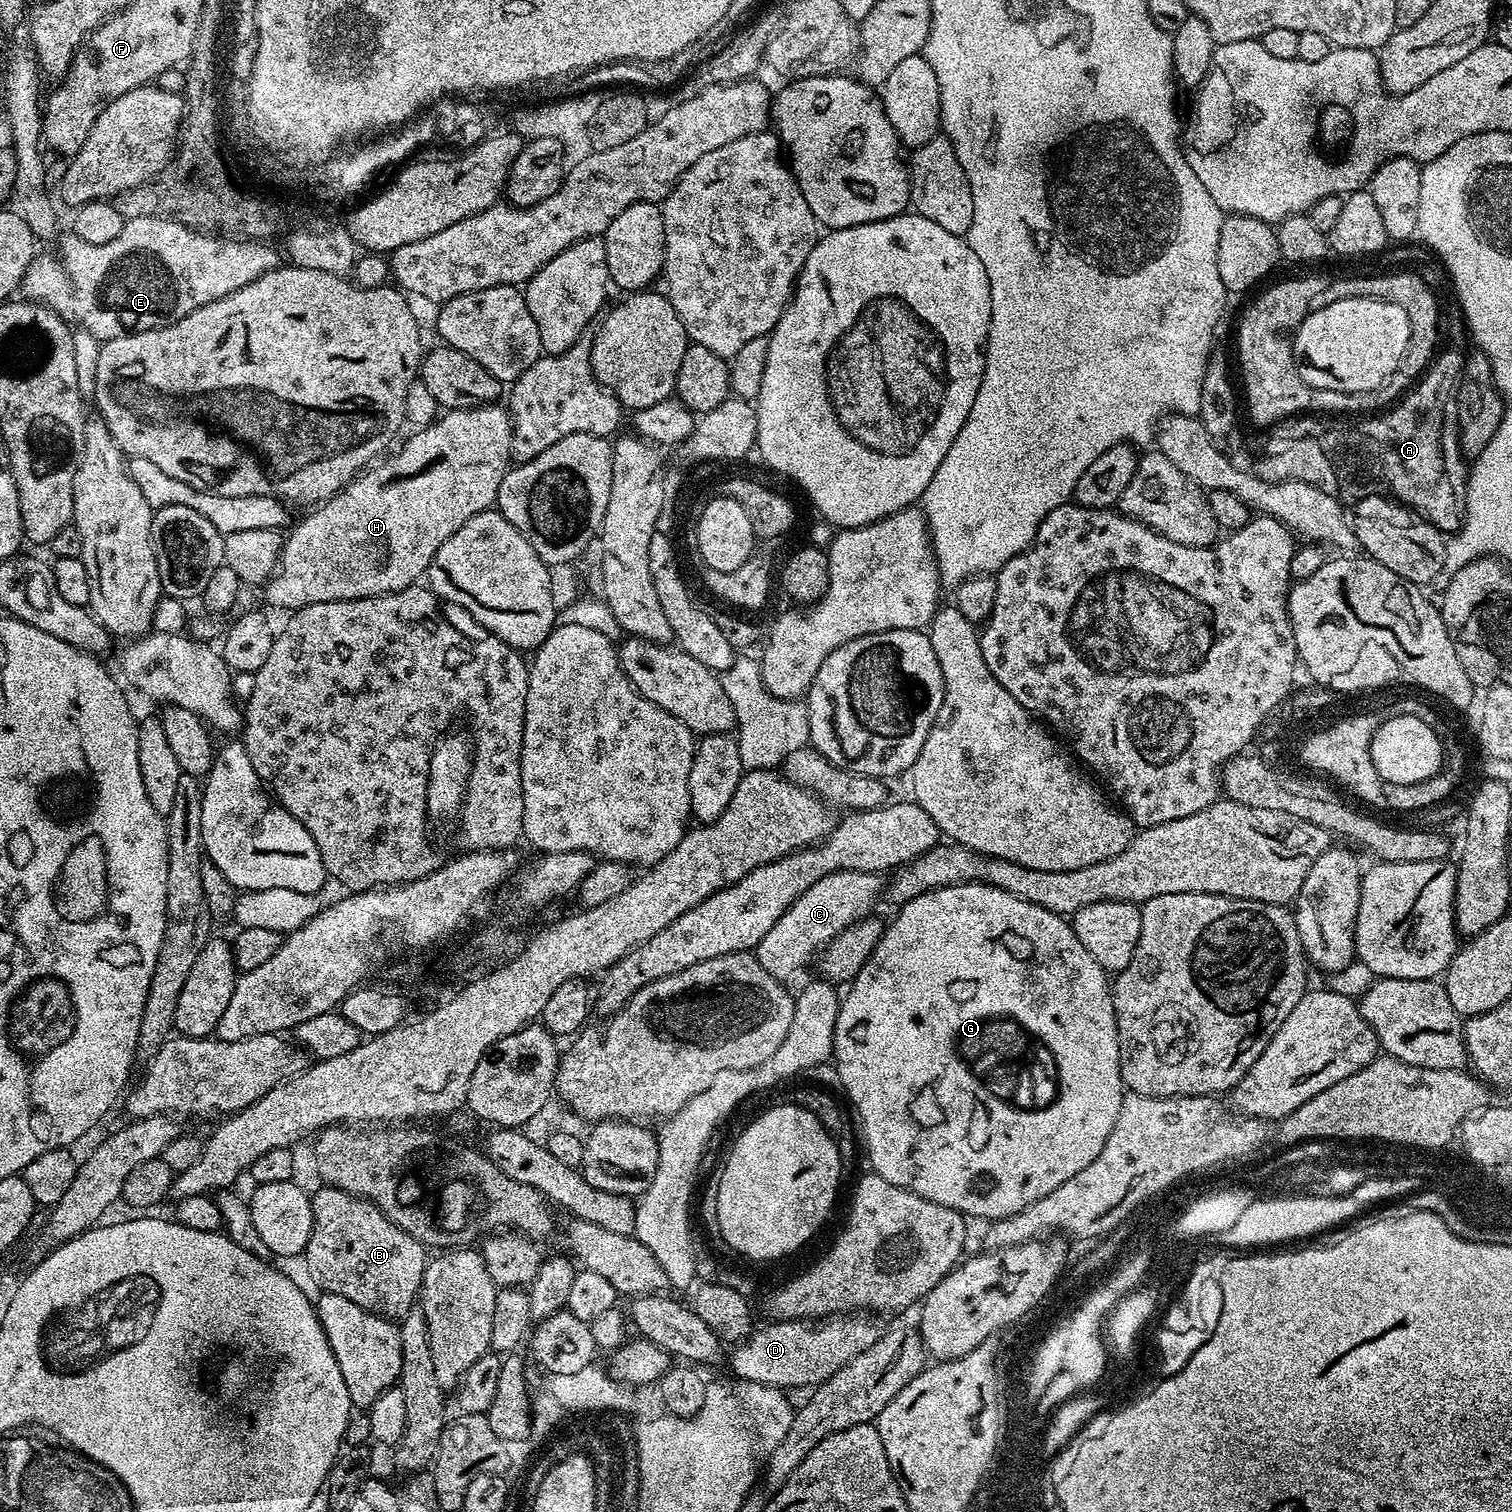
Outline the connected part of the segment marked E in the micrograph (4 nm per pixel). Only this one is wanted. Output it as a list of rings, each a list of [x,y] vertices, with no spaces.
[[[167,215],[125,219],[121,233],[105,245],[91,245],[73,234],[67,236],[60,244],[60,256],[51,256],[48,252],[33,255],[19,291],[23,299],[53,308],[69,326],[89,331],[99,342],[129,332],[170,326],[186,318],[186,314],[218,298],[226,298],[226,294],[242,290],[242,286],[275,271],[282,264],[271,243],[198,232]]]

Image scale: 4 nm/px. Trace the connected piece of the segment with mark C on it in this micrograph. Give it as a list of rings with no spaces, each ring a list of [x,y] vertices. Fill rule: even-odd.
[[[835,872],[826,874],[810,890],[806,890],[785,910],[782,918],[770,926],[766,938],[756,945],[756,961],[775,980],[787,981],[787,976],[795,974],[799,968],[813,963],[814,957],[836,937],[857,920],[863,920],[873,911],[876,899],[882,896],[882,880],[874,872]],[[813,955],[813,956],[812,956]]]

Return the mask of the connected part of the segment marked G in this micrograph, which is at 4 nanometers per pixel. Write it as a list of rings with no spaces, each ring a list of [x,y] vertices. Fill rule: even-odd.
[[[959,884],[958,886],[936,888],[933,892],[927,892],[914,898],[897,912],[900,913],[897,914],[896,921],[893,924],[889,923],[884,929],[884,936],[880,939],[879,955],[864,965],[864,969],[860,971],[854,983],[847,989],[849,992],[843,993],[835,1029],[834,1062],[836,1060],[836,1072],[838,1075],[844,1076],[844,1088],[848,1091],[848,1096],[852,1099],[857,1114],[860,1115],[860,1124],[864,1127],[864,1144],[868,1147],[868,1160],[872,1163],[871,1171],[877,1176],[886,1178],[886,1182],[890,1182],[894,1186],[902,1186],[930,1202],[952,1208],[955,1212],[963,1212],[968,1218],[981,1216],[982,1219],[986,1220],[985,1222],[993,1222],[1018,1215],[1032,1203],[1046,1198],[1048,1194],[1057,1190],[1080,1171],[1086,1170],[1098,1158],[1099,1152],[1103,1149],[1107,1139],[1110,1138],[1111,1131],[1114,1130],[1126,1089],[1120,1077],[1120,1043],[1118,1042],[1118,1026],[1116,1025],[1116,1011],[1112,1001],[1109,973],[1104,965],[1096,961],[1094,954],[1090,954],[1090,950],[1076,935],[1075,927],[1065,917],[1055,916],[1050,910],[1046,910],[1042,906],[1034,906],[1006,890],[995,888],[992,884]]]

